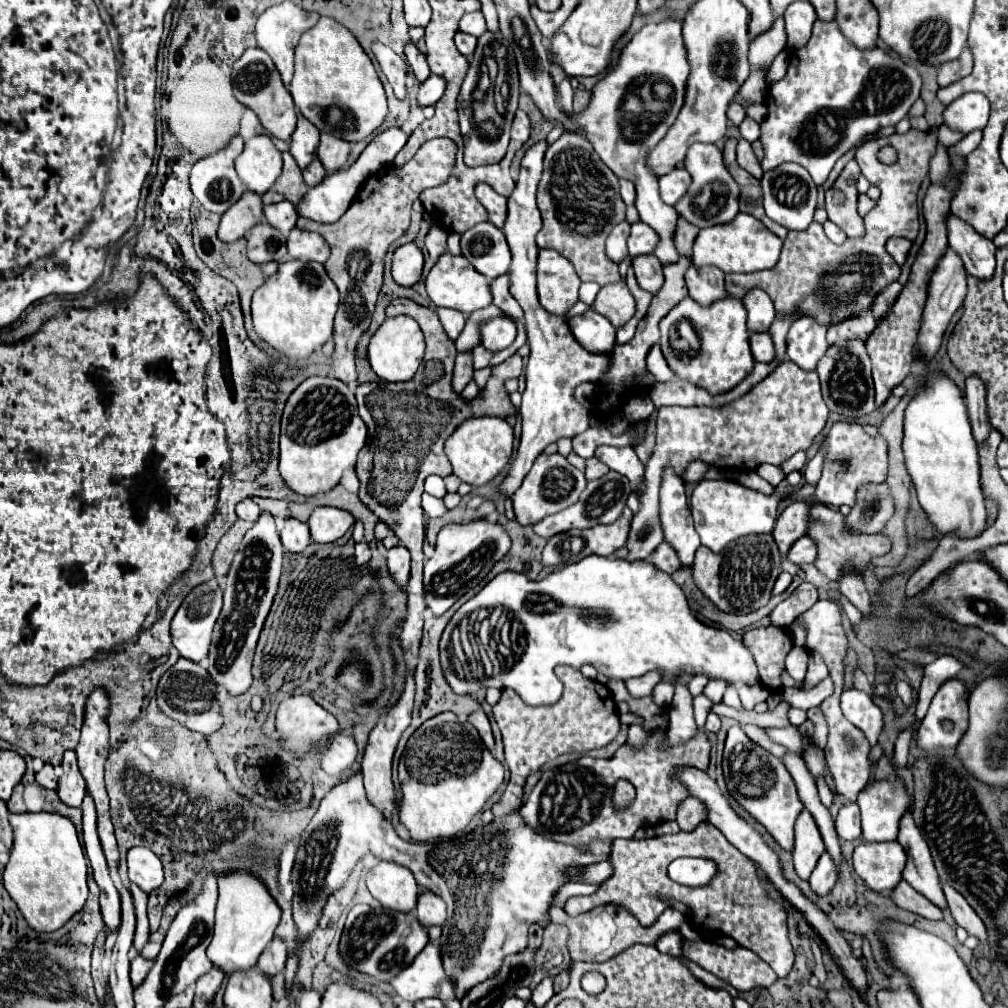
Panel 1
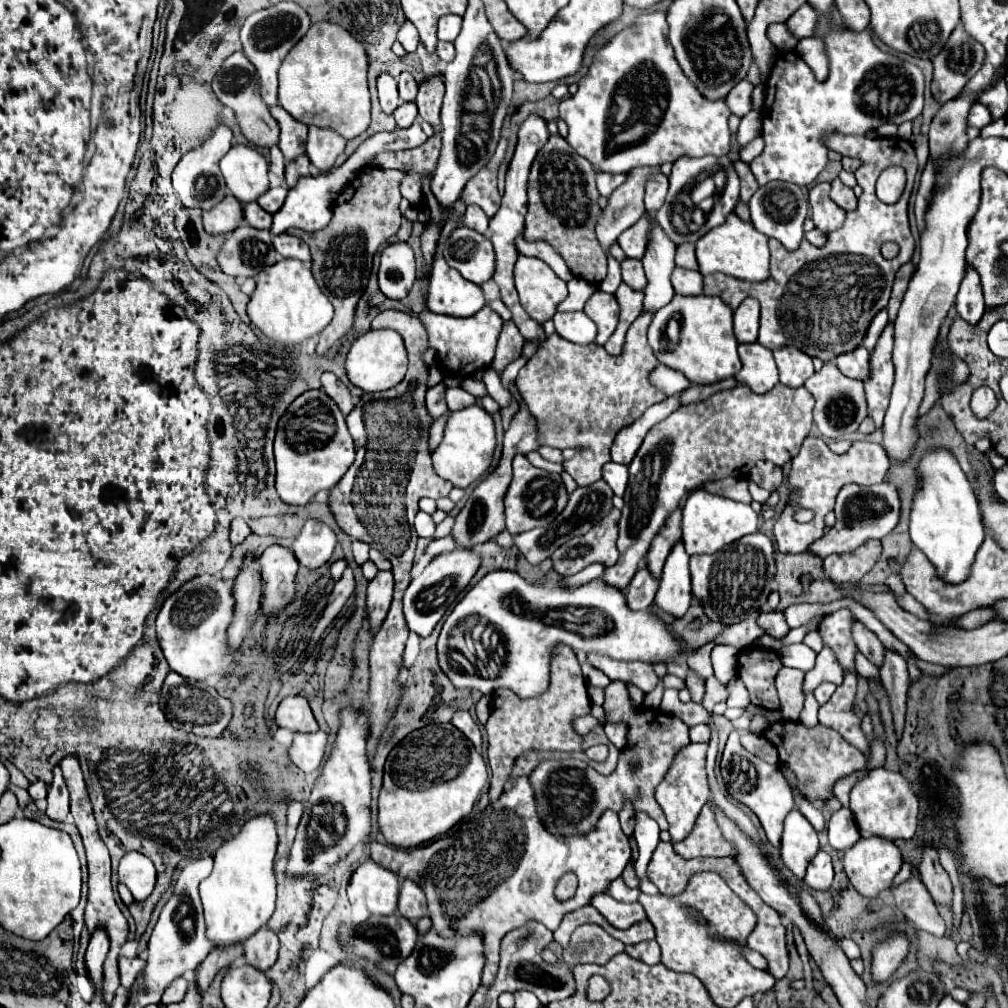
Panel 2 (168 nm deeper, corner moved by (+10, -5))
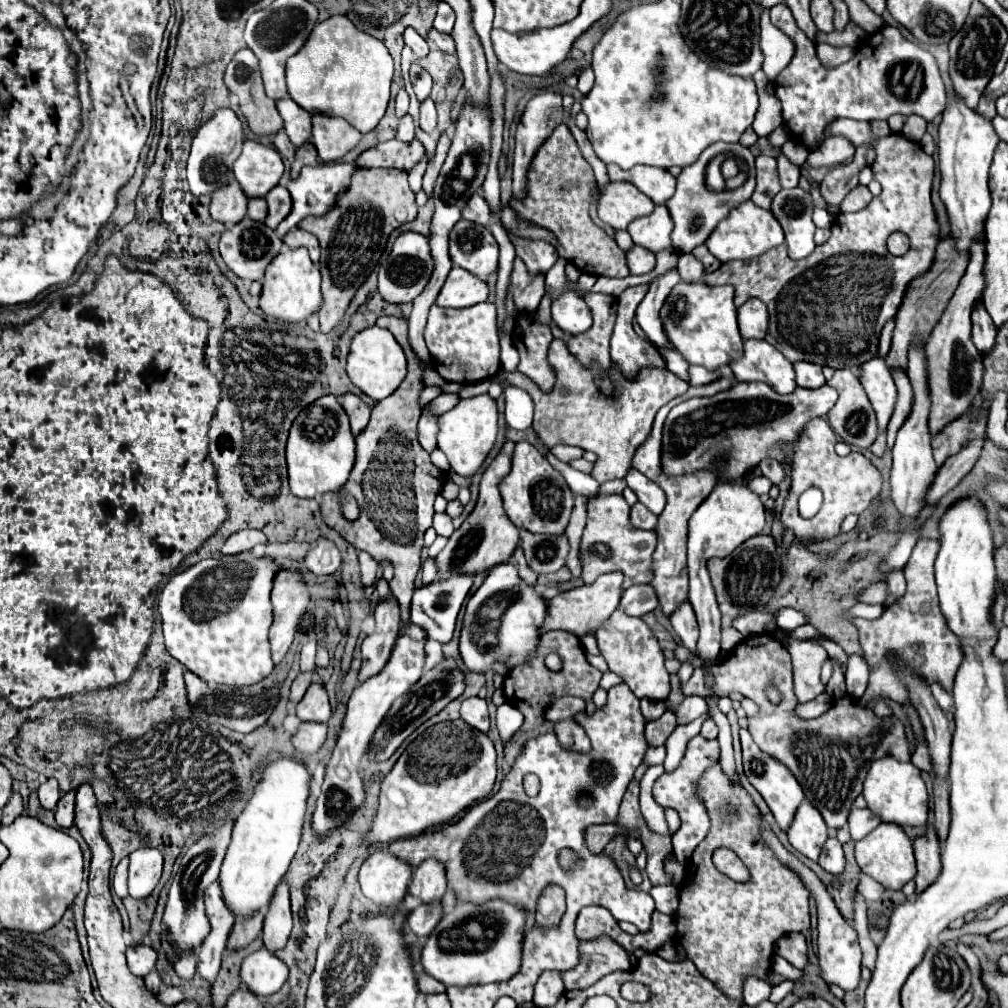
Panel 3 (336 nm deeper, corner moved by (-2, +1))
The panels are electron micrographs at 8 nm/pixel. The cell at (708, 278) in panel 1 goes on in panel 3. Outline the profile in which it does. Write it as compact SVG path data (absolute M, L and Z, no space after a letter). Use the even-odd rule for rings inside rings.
M680 254L678 258L678 272L682 282L702 282L704 276L704 266L698 262L692 254Z

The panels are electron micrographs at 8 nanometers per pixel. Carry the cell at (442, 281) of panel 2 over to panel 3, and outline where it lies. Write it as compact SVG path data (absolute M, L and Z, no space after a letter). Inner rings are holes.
M452 266L436 304L444 308L468 308L488 300L488 284L460 266Z

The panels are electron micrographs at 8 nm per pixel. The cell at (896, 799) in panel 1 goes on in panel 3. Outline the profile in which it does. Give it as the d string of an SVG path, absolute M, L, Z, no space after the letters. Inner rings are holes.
M880 758L870 764L862 790L868 808L882 820L898 826L924 826L928 822L928 790L920 770L912 762L898 762L896 758Z

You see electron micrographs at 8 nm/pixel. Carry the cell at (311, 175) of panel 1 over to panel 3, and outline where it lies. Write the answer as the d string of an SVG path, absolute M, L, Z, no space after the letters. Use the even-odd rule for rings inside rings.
M306 142L306 144L302 144L296 150L296 160L294 160L292 170L290 170L292 178L298 178L302 166L314 166L314 164L318 164L318 152L316 152L316 148L314 148L312 142Z

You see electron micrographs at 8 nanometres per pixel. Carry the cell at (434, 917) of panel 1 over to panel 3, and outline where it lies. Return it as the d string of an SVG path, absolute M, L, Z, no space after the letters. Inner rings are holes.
M432 858L422 862L412 876L412 882L408 886L408 892L416 898L420 898L424 904L440 902L440 898L446 892L446 878L444 878L444 866L434 862Z

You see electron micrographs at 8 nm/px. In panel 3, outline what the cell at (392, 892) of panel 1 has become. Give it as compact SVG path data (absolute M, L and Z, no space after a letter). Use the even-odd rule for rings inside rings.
M372 852L358 874L362 894L376 906L396 906L408 890L412 866L390 852Z

